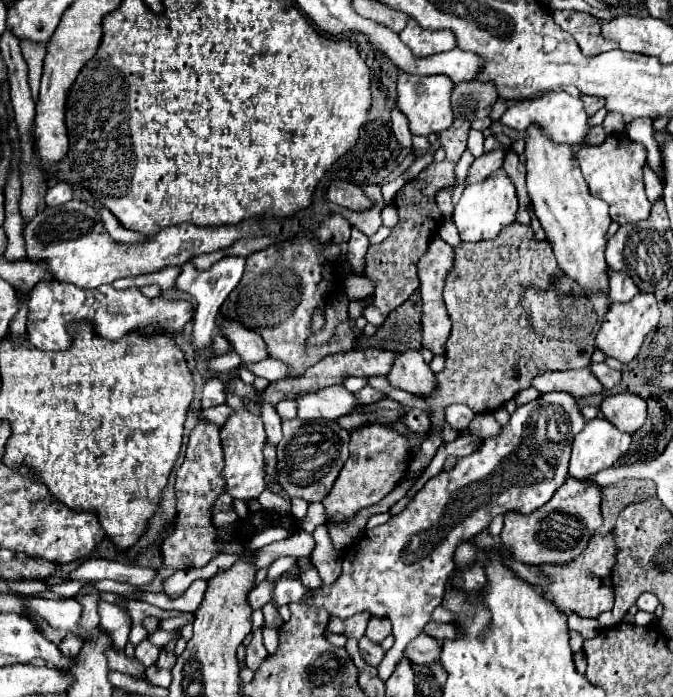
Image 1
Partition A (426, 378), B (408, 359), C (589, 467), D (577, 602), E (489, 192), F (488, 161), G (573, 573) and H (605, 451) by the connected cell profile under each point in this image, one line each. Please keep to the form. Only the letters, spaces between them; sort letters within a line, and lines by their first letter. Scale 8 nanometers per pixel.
A B
C H
D G
E
F

